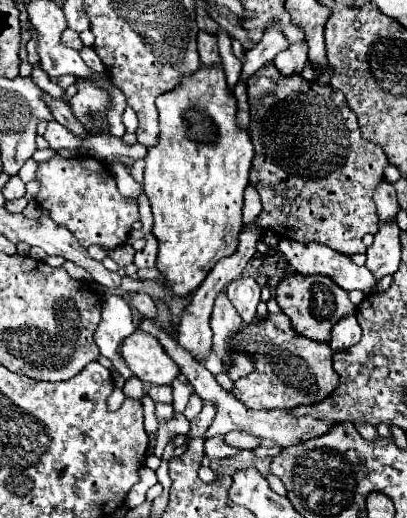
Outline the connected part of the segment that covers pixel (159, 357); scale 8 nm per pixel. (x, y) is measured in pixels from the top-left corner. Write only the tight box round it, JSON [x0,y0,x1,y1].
[121,331,179,385]

